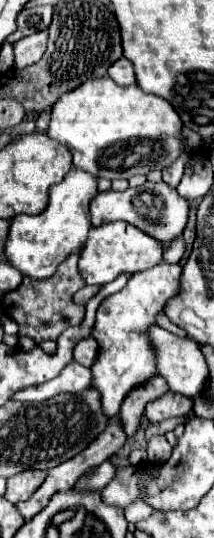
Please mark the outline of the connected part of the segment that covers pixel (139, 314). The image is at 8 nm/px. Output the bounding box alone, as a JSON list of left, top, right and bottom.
[88,264,180,418]

